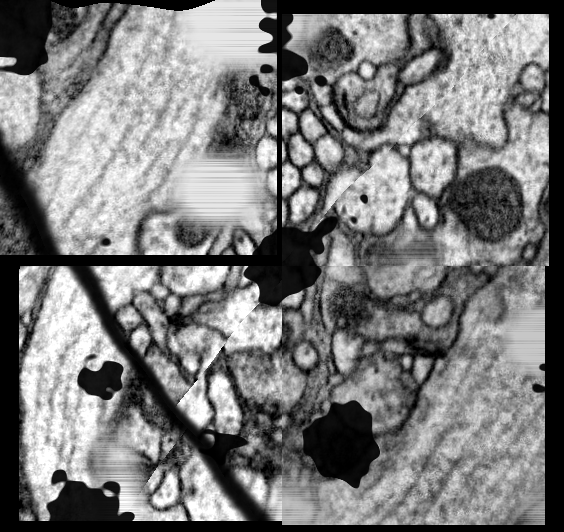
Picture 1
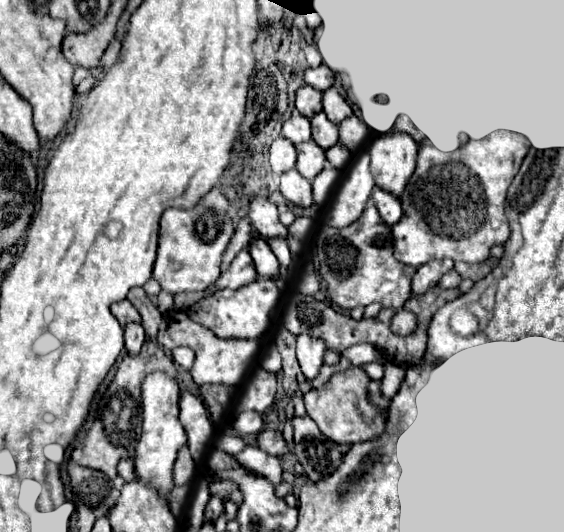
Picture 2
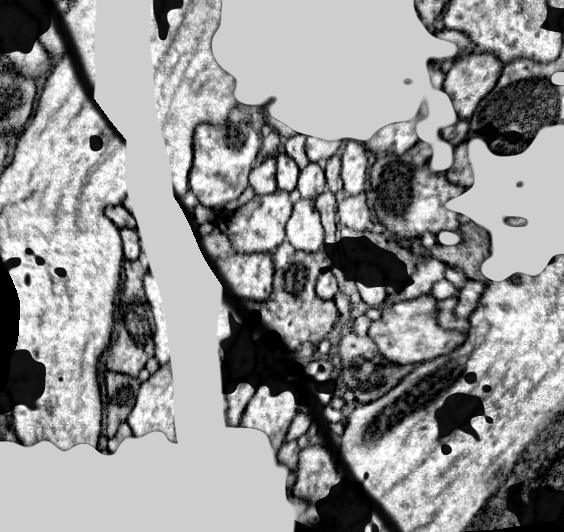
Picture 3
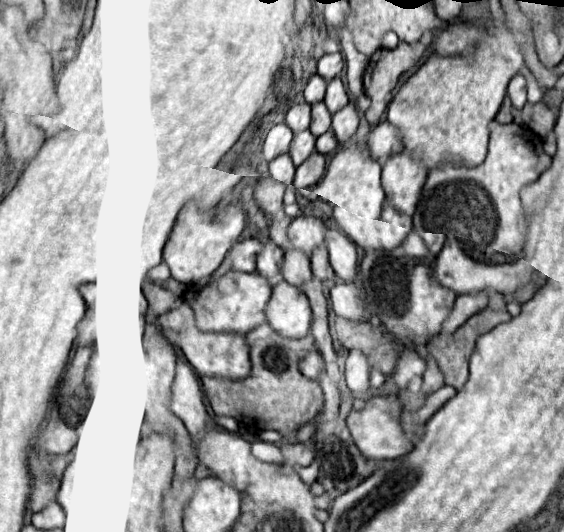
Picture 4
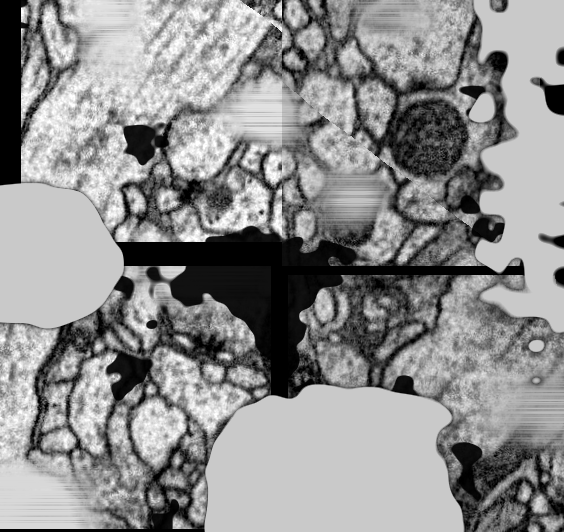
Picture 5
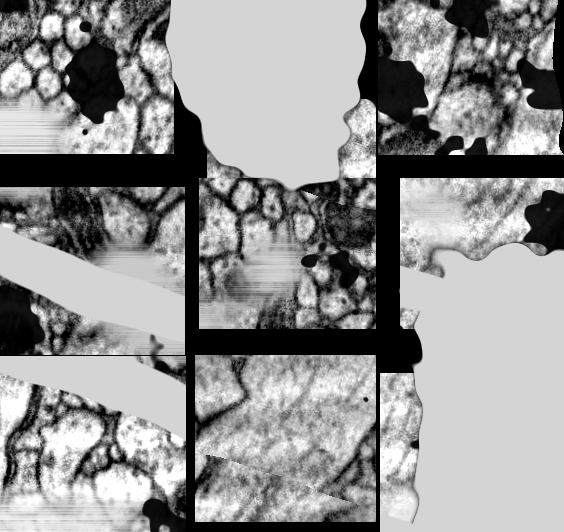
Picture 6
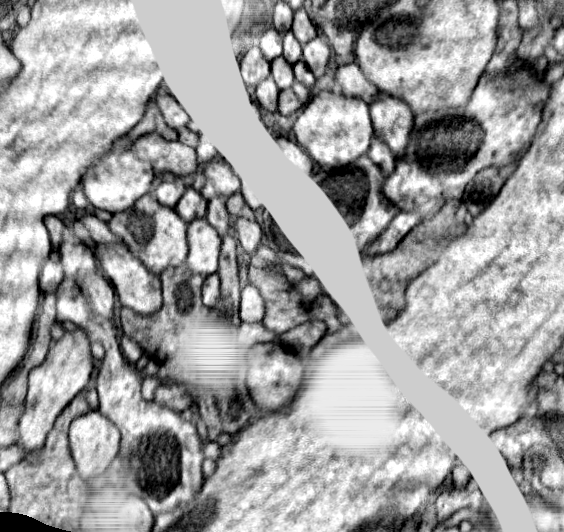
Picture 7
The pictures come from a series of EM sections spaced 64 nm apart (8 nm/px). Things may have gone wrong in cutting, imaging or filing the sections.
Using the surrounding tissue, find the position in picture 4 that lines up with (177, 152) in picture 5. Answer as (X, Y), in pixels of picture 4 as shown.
(175, 254)

